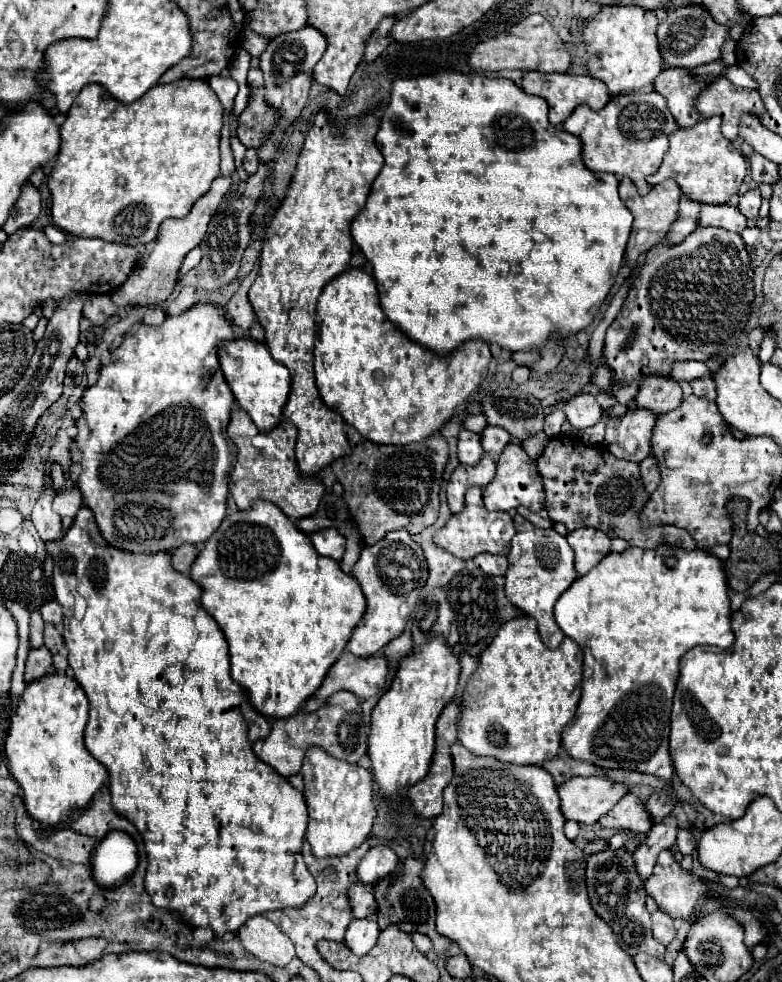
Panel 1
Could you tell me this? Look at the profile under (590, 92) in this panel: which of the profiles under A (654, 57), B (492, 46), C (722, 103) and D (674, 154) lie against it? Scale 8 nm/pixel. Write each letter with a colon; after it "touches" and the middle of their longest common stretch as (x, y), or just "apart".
A: touches (602, 82)
B: touches (546, 72)
C: apart
D: apart

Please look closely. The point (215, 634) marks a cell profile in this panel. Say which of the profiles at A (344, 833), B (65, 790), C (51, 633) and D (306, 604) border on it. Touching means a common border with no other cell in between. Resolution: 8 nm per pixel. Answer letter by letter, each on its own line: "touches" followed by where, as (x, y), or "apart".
A: touches (307, 814)
B: touches (85, 726)
C: touches (62, 638)
D: touches (226, 642)

